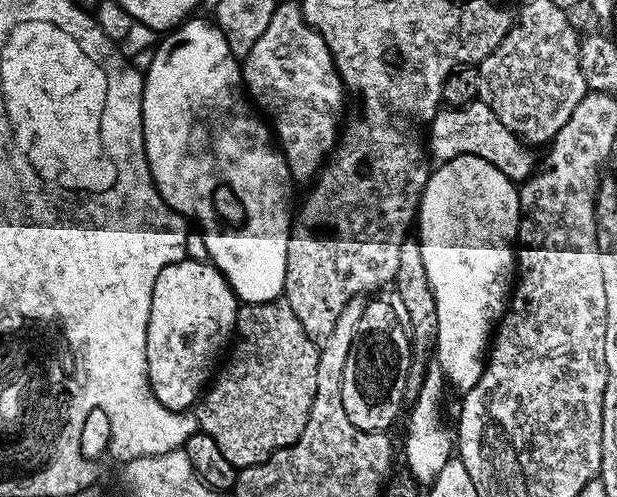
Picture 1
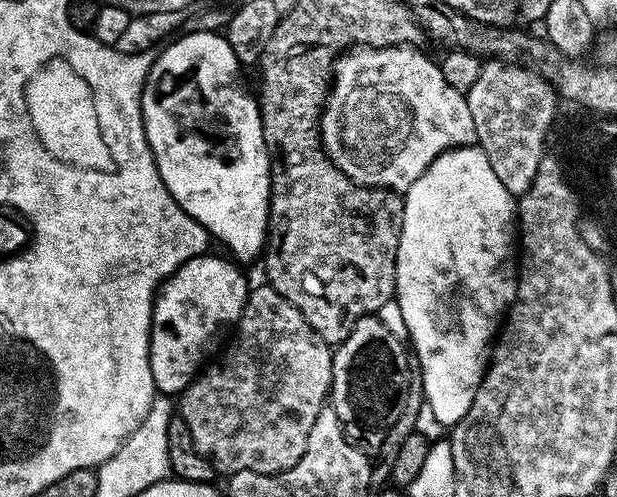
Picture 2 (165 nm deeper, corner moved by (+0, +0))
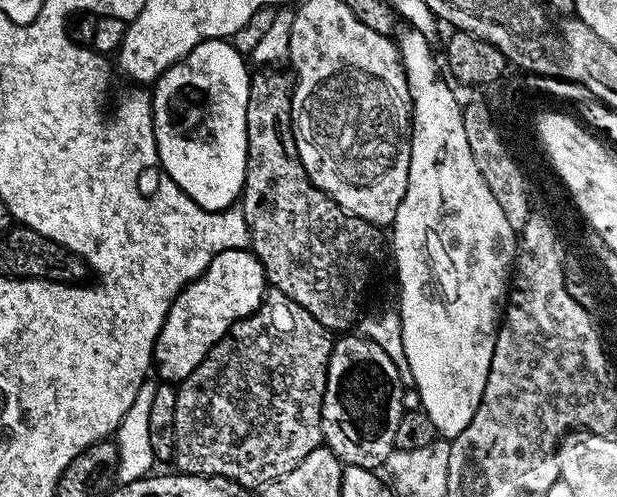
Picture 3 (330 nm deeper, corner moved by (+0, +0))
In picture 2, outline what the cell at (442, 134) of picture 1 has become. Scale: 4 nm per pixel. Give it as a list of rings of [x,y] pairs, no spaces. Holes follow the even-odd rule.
[[[357,46],[345,51],[334,65],[330,76],[332,89],[318,123],[318,140],[323,155],[333,166],[362,188],[386,188],[403,194],[442,153],[476,144],[474,118],[470,118],[467,95],[454,90],[454,86],[442,78],[439,63],[423,56],[420,50],[416,46]]]

